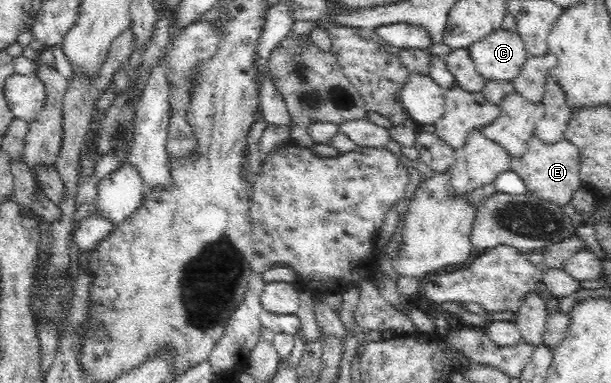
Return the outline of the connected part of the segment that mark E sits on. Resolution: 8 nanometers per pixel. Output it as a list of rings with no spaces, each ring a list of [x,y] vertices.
[[[533,134],[528,140],[528,152],[520,158],[511,157],[511,169],[522,179],[527,192],[558,206],[566,206],[580,188],[579,150],[563,137],[555,143],[544,143]]]

